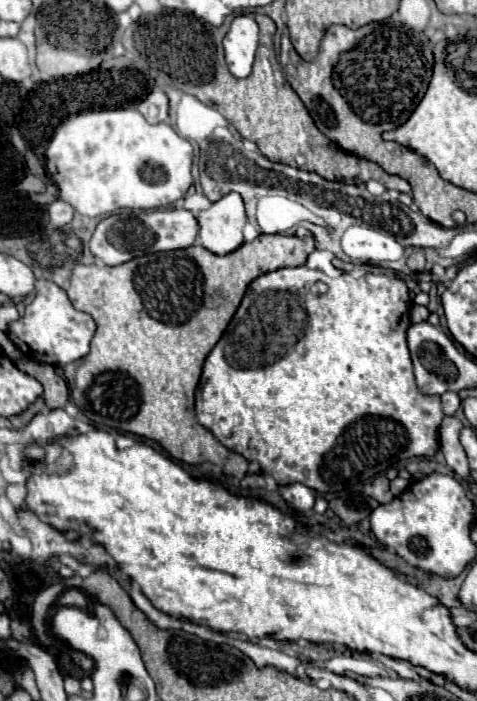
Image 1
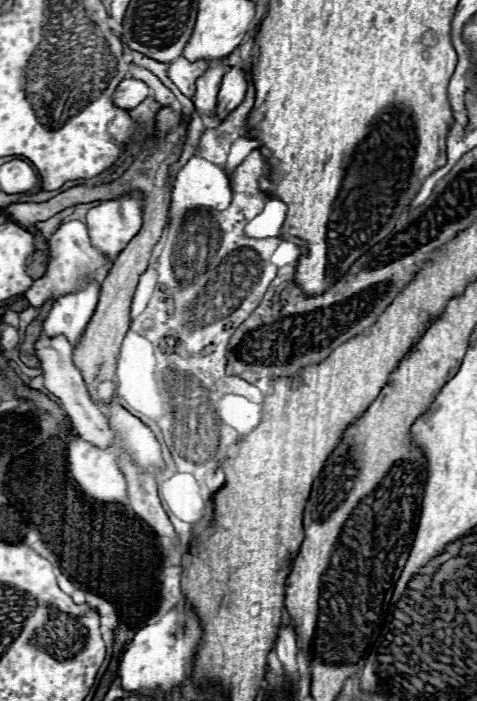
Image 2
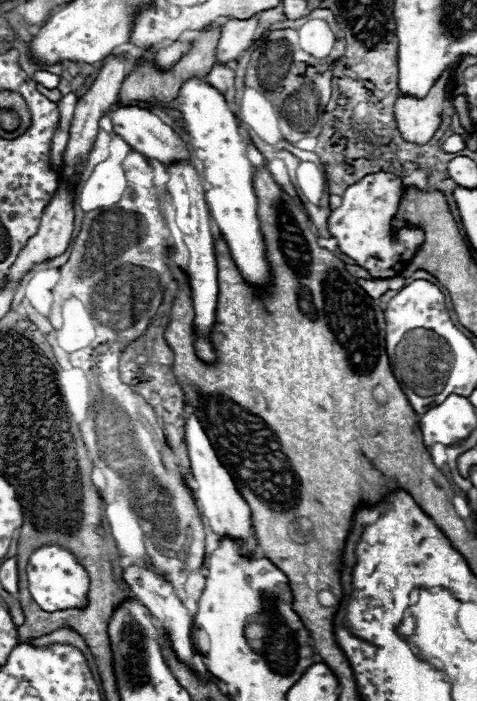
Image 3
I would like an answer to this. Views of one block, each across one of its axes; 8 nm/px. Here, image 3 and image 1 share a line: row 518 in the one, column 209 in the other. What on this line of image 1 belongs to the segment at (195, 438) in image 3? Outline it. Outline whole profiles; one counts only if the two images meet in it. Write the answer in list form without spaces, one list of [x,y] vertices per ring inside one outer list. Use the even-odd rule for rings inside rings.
[[[236,192],[226,194],[214,202],[208,210],[198,214],[198,242],[212,254],[230,254],[244,242],[242,228],[246,224],[246,212],[242,196]]]

